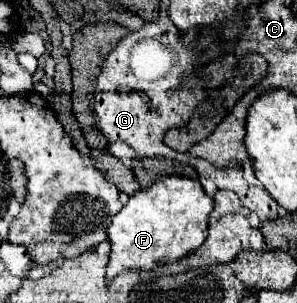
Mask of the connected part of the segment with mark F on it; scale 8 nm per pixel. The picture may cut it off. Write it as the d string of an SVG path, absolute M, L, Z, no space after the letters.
M162 176L146 192L130 196L106 230L112 246L110 262L106 266L106 284L110 286L112 278L122 270L152 270L154 264L172 264L198 250L208 236L208 216L212 206L214 202L204 192L202 184L182 176Z

